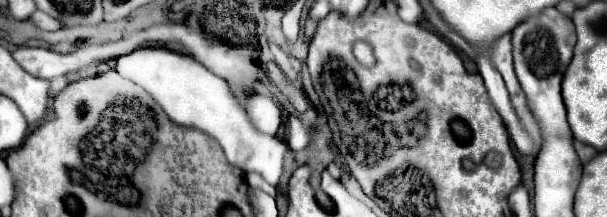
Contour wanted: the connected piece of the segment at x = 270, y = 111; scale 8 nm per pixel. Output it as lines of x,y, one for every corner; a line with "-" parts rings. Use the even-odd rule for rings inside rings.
251,95
247,99
247,115
251,119
251,123
255,125
255,129
259,129
261,133
267,135
277,135
281,121
283,121
283,111
281,107
265,95

